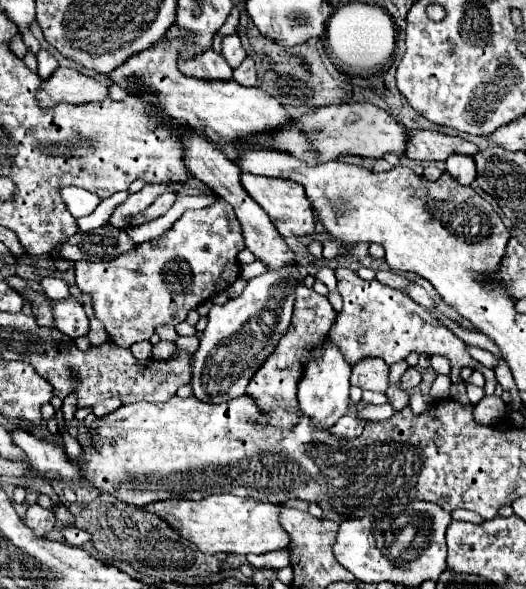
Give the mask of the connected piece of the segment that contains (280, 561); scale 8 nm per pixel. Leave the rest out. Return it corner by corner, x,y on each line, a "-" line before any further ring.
275,550
275,552
267,552
261,556
249,554
247,562
255,568
271,568
271,570
279,570
289,566
289,552
287,550

